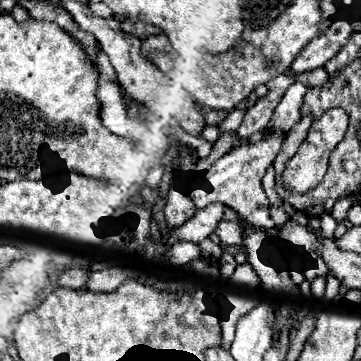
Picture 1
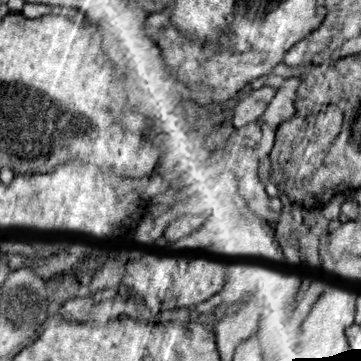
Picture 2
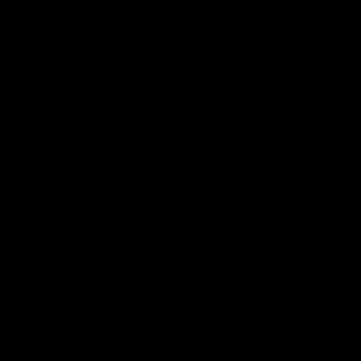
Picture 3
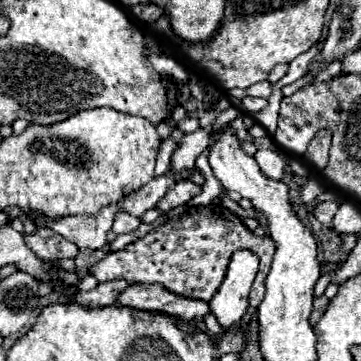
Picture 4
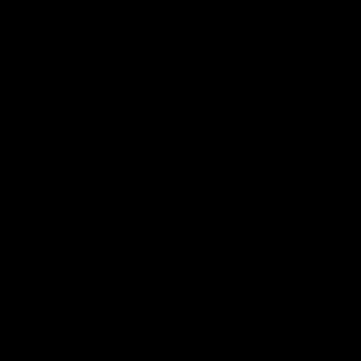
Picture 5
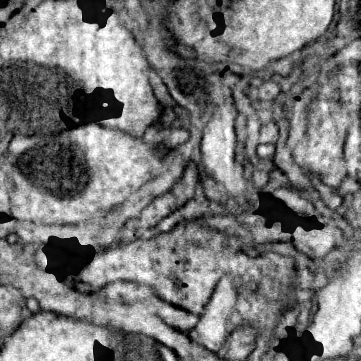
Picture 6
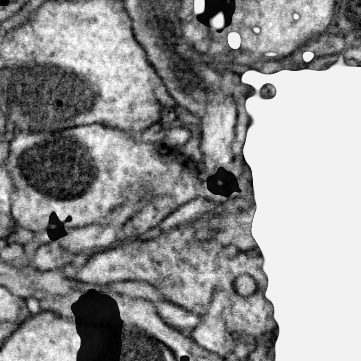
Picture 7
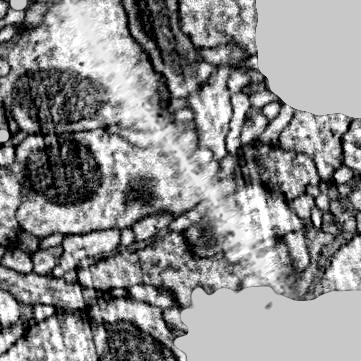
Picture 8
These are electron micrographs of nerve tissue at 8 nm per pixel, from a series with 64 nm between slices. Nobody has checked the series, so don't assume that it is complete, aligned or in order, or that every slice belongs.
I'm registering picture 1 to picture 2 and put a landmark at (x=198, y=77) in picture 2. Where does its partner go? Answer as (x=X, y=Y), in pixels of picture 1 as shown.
(x=202, y=82)

